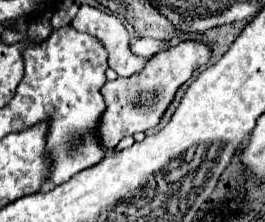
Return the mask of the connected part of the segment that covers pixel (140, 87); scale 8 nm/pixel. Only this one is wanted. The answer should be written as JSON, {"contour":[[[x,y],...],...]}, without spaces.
{"contour":[[[180,41],[178,45],[156,53],[140,73],[132,77],[118,77],[116,81],[108,81],[100,89],[106,101],[106,113],[100,121],[98,133],[104,145],[112,149],[122,137],[156,127],[166,107],[172,103],[172,97],[178,91],[178,87],[186,83],[198,67],[206,65],[210,57],[212,57],[212,49],[208,49],[208,45],[204,45],[202,41]]]}

